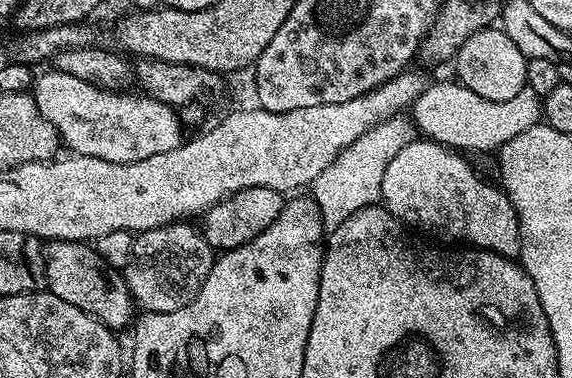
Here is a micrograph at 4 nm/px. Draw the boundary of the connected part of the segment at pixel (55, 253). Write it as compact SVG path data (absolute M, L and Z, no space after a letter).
M52 241L45 250L45 286L53 296L81 308L112 332L120 332L132 325L137 307L127 287L127 279L116 267L110 266L95 251L94 245L85 242Z

